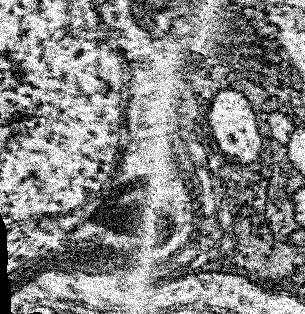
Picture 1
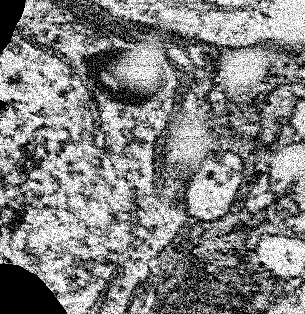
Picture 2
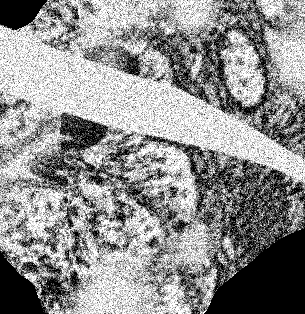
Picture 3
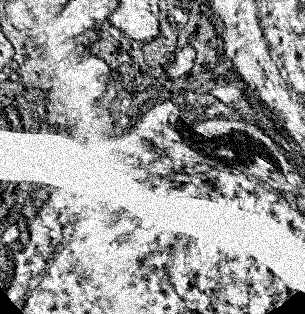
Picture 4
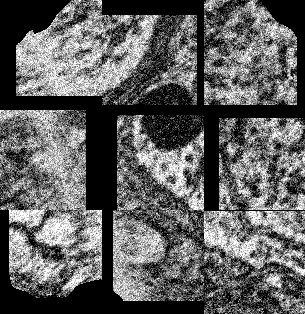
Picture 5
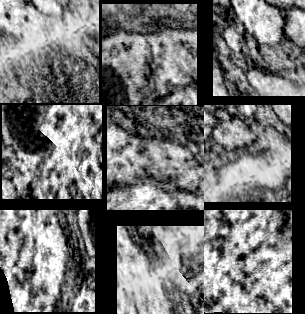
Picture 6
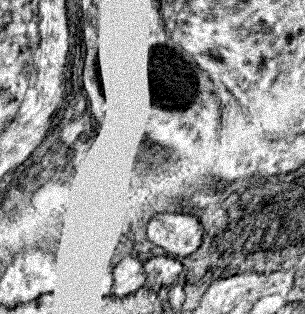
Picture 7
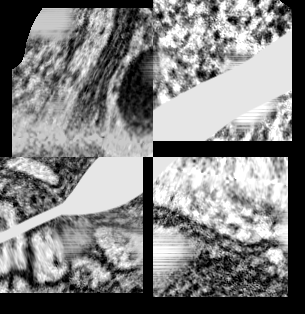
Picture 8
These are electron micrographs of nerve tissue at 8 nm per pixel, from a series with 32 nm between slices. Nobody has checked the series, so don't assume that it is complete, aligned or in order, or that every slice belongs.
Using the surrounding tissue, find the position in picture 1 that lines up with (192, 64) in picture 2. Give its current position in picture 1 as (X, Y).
(201, 249)

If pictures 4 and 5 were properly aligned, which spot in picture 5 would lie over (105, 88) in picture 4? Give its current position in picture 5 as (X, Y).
(142, 216)

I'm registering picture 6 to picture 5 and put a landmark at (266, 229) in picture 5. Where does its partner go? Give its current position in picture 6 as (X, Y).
(166, 191)

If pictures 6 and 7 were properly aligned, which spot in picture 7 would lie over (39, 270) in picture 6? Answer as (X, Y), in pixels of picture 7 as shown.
(46, 17)

